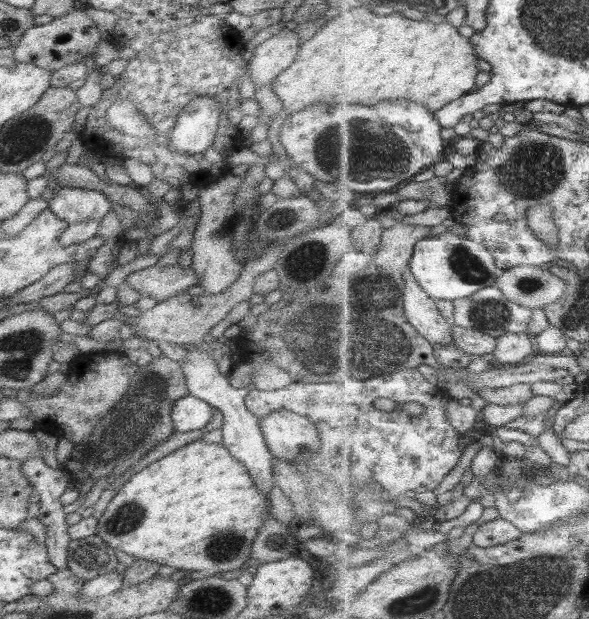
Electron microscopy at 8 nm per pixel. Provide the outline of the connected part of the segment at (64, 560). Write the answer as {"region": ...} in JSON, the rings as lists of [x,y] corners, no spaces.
{"region":[[[33,457],[27,459],[25,463],[21,462],[21,470],[23,470],[23,474],[27,476],[27,480],[29,480],[31,486],[33,486],[34,492],[39,495],[41,509],[36,518],[43,523],[48,530],[45,543],[48,548],[51,564],[58,570],[70,570],[68,568],[68,544],[72,541],[72,538],[68,533],[70,525],[66,522],[67,515],[64,512],[64,505],[60,502],[60,497],[72,486],[71,474],[67,472],[64,467],[56,470],[49,468],[42,457]]]}

